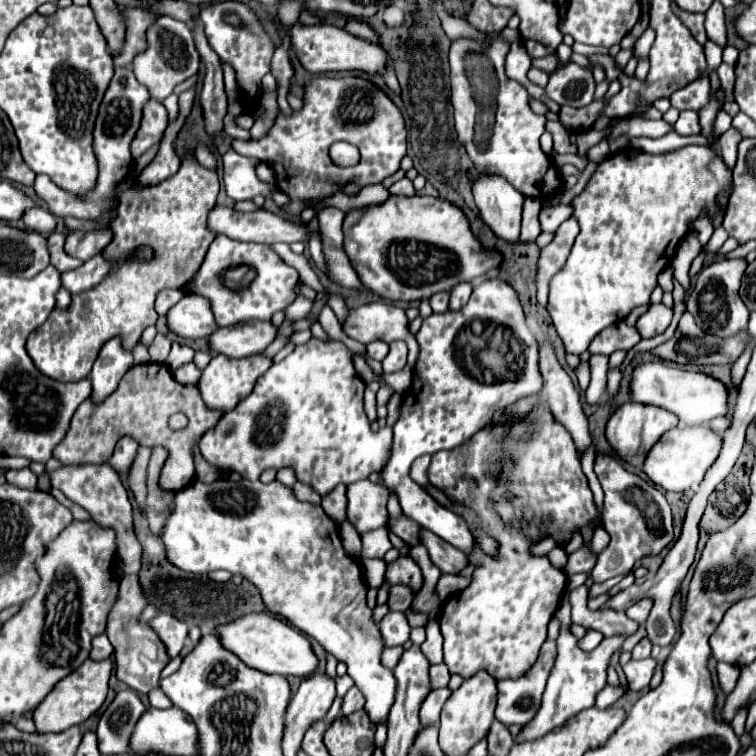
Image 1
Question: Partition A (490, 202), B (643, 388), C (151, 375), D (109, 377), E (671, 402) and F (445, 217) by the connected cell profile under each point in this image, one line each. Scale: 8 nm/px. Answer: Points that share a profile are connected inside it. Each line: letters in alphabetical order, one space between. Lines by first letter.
A
B E
C
D
F

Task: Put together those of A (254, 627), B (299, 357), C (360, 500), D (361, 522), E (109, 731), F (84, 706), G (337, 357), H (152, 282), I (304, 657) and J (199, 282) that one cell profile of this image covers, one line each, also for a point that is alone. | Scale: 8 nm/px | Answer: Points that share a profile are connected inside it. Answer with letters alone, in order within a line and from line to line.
A I
B G
C D
E
F
H
J

